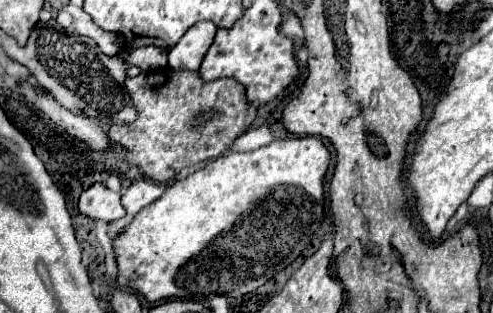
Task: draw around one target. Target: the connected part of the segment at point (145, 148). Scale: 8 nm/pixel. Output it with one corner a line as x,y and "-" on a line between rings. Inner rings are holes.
163,69
163,71
151,71
151,73
141,73
139,77
131,79
127,77
125,81
127,91
131,93
131,99
139,111
137,121
129,123
129,125
111,125
109,129
109,137
111,141
121,143
123,147
129,149
129,161
135,163
139,167
139,171
147,177
151,177
153,181
165,183
165,181
173,181
179,171
191,167
191,165
199,165
211,157
219,157
223,155
233,141
255,121
257,117
257,109
253,109
253,105
247,103
245,99
245,87
233,79
233,77
223,77
223,79
215,79
215,81
203,81
199,79
197,71
173,71
173,69
-
203,111
217,111
217,119
207,121
203,127
193,127
193,117
203,113

